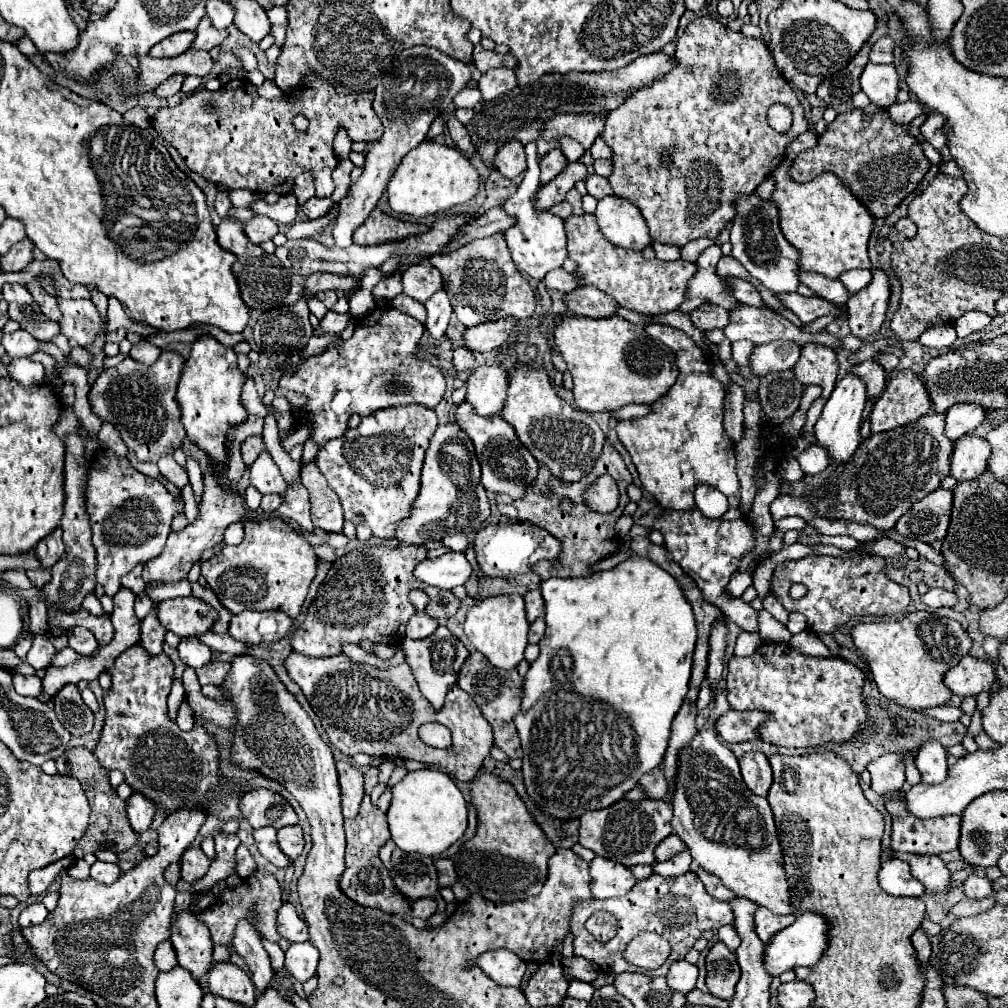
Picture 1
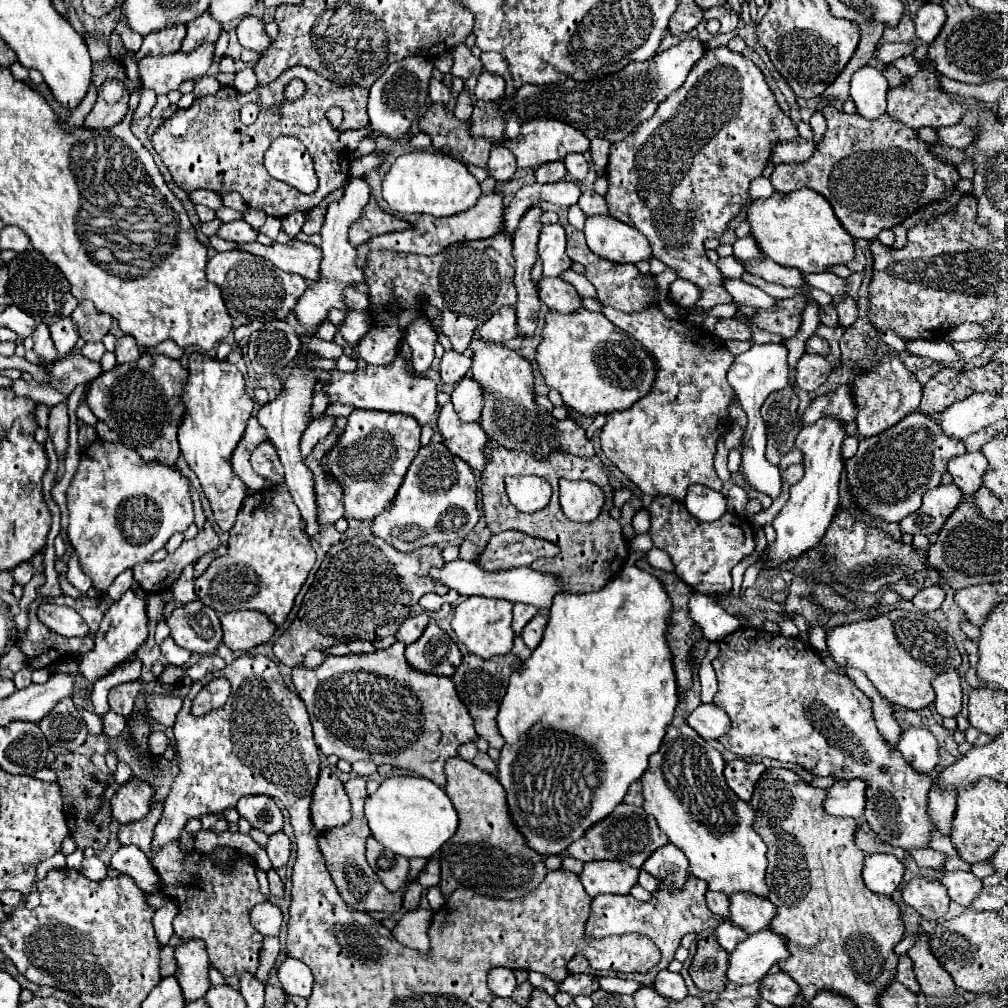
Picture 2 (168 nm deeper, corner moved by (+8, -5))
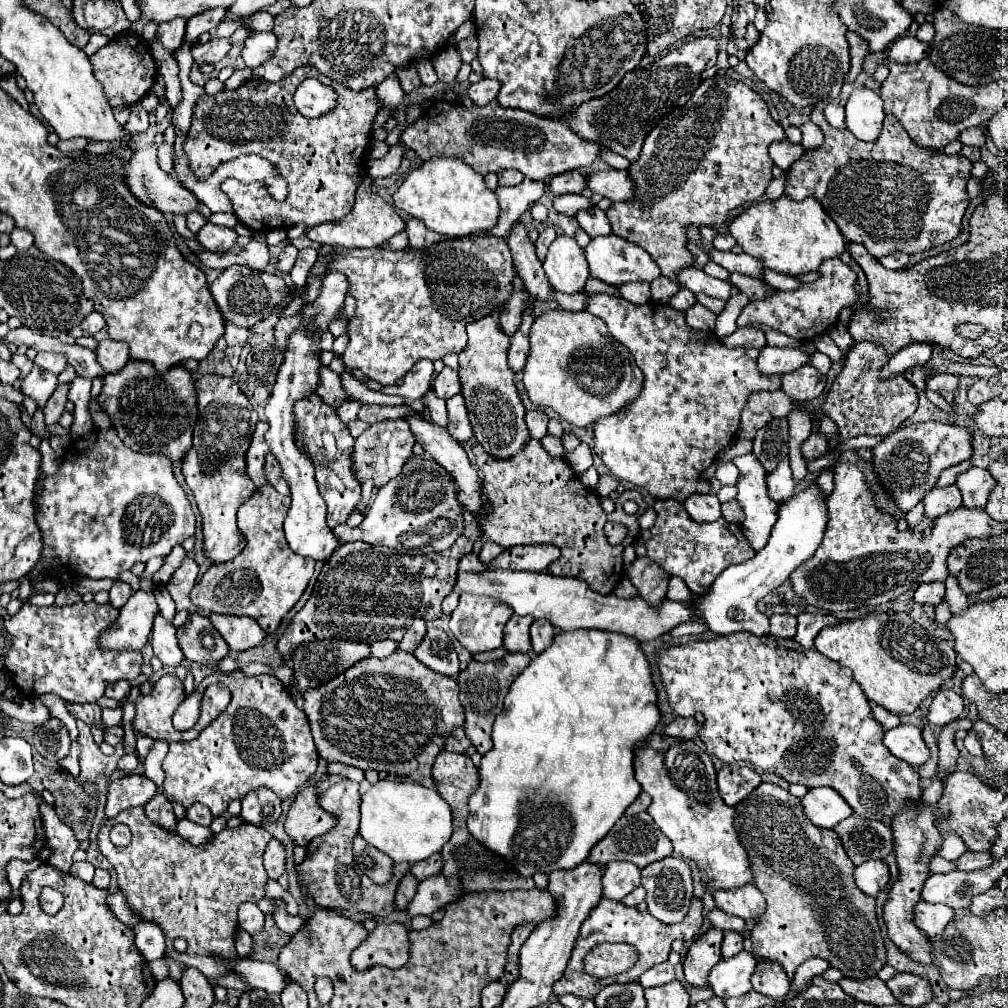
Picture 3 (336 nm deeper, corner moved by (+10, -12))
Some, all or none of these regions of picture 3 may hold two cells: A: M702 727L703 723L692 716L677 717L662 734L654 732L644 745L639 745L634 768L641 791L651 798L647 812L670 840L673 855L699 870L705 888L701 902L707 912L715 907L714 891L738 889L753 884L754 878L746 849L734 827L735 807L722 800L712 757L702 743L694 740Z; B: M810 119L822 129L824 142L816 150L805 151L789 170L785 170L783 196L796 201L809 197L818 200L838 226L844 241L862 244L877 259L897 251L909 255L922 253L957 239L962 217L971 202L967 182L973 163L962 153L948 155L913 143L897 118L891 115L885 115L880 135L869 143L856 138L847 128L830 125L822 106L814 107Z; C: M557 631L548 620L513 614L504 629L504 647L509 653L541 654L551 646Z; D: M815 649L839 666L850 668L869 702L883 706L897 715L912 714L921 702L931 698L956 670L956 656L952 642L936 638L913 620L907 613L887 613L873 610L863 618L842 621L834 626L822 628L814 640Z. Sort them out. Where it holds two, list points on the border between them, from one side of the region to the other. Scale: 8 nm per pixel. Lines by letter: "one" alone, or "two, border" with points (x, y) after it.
A: two, border (663, 733), (673, 737), (690, 738), (693, 740)
B: one
C: two, border (534, 619), (528, 629), (531, 652)
D: one

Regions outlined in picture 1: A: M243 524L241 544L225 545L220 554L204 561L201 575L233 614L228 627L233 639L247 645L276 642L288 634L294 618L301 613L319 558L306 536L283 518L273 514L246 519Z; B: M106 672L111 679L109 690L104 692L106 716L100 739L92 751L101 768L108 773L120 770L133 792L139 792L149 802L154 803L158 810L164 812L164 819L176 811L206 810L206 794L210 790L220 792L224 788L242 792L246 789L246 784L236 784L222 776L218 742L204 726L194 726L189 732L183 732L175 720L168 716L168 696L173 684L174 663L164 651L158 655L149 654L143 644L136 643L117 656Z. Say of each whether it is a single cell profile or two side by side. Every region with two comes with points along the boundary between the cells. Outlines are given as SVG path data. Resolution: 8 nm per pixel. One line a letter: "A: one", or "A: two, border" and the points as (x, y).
A: two, border (233, 615), (244, 610), (264, 611), (276, 609), (286, 613), (293, 619)
B: one

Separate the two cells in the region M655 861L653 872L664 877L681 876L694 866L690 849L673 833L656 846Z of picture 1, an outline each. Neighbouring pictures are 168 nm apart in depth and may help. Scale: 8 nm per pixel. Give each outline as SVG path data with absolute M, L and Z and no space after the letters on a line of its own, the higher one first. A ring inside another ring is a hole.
M671 833L671 835L667 836L667 839L662 840L658 846L655 848L655 861L657 863L665 862L679 852L683 852L686 849L686 844L684 844L683 840L677 836L677 834Z
M686 847L683 852L679 852L679 854L676 854L673 858L662 863L656 863L656 865L653 866L653 872L657 872L657 874L664 877L676 877L692 870L693 866L694 863L690 849Z

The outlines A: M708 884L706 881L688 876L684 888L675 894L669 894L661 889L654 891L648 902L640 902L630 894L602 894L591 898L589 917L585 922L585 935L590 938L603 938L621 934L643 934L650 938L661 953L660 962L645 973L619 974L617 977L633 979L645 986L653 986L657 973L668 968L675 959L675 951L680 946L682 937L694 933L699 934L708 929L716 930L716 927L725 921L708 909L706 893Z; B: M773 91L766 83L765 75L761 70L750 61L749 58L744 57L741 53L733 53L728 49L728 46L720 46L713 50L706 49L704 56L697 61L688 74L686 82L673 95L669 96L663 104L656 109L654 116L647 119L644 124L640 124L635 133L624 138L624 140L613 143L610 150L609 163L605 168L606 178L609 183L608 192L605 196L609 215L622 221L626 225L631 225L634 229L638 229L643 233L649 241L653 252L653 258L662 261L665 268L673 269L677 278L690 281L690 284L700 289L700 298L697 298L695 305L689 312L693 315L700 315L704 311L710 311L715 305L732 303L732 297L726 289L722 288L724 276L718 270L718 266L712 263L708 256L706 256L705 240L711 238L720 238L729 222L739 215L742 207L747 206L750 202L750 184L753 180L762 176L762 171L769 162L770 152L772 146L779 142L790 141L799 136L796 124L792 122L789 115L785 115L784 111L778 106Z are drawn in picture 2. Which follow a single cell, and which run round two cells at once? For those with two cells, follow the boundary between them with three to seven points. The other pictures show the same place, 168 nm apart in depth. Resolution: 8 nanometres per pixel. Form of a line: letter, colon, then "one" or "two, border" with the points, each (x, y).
A: one
B: one

